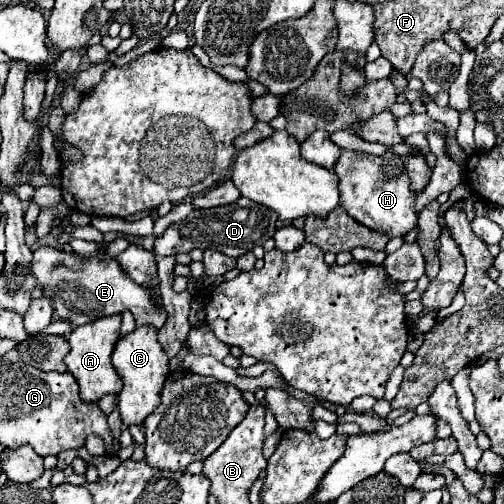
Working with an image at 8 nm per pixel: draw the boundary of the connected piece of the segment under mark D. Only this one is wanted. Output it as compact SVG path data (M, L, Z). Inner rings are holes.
M239 198L235 204L229 206L217 206L209 210L197 210L191 212L191 216L185 222L171 224L163 236L155 240L155 254L157 256L171 256L177 252L189 252L191 248L213 248L217 252L223 252L231 258L239 258L255 246L263 246L269 238L275 234L275 222L277 214L261 204L255 204L247 198Z

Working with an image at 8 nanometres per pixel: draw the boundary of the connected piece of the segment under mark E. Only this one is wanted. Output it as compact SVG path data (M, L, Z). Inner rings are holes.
M39 246L33 252L33 276L37 278L43 294L51 296L55 314L61 320L69 320L73 326L83 326L97 318L119 314L123 310L131 310L139 326L151 324L155 328L161 328L167 320L165 310L155 310L149 290L129 280L117 260L109 256L99 258L99 254L95 254L83 258L75 252L57 250L53 246Z

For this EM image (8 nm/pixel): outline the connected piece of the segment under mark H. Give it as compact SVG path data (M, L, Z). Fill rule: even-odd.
M341 148L341 156L333 170L339 176L341 206L353 220L389 238L405 236L415 228L417 224L415 194L409 188L407 168L399 154L387 150L385 154L375 156L367 152Z

